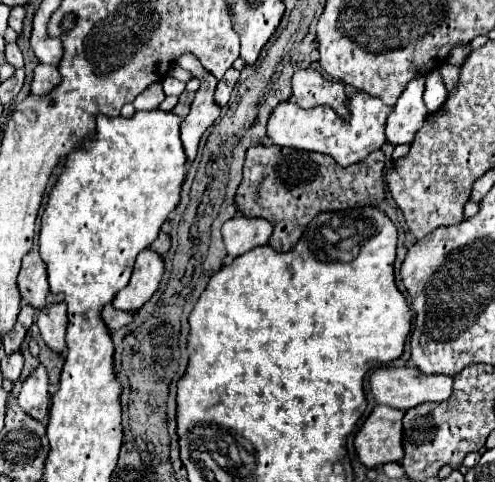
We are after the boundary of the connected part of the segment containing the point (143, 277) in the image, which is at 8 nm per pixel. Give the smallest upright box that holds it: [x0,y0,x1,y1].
[111,250,163,312]

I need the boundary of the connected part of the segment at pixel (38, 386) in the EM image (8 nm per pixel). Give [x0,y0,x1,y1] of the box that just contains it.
[17,366,49,420]

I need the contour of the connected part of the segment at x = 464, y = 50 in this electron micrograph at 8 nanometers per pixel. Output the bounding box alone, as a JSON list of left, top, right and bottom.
[447,44,471,66]

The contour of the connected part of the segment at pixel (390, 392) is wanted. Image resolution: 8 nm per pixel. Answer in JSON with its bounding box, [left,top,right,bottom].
[369,366,453,412]

